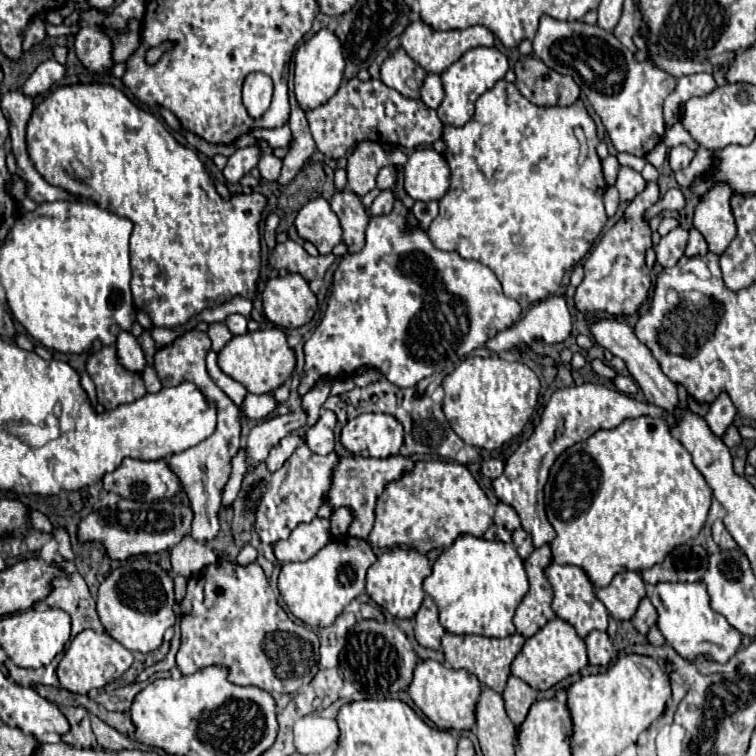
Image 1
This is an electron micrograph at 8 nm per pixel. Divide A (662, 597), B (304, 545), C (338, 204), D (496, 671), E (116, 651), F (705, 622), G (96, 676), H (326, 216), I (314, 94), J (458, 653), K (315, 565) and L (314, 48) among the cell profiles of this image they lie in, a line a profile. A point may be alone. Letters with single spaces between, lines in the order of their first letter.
A F
B
C
D J
E G
H
I L
K

